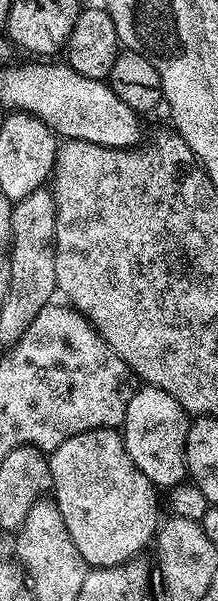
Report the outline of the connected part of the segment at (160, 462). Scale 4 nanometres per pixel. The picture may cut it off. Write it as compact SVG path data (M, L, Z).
M141 386L134 391L131 402L127 402L123 425L125 449L127 454L131 454L131 462L147 474L158 490L172 490L186 483L185 447L190 419L189 413L179 406L179 402L175 402L175 398L171 398L171 394L167 394L167 390Z

